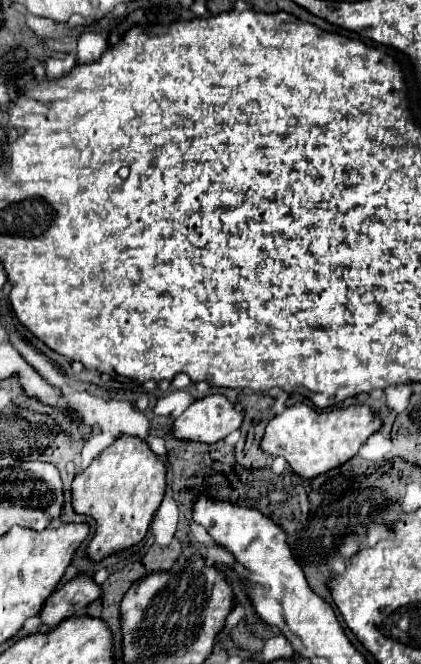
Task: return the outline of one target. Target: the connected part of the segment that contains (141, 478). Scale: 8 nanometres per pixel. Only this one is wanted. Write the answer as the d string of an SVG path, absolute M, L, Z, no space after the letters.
M120 435L106 447L72 483L72 503L76 513L90 513L98 527L86 555L92 561L126 549L144 539L148 525L162 503L166 491L166 463L148 447L146 441Z

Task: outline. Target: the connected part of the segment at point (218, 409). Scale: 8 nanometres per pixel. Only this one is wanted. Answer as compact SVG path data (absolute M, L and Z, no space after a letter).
M208 395L194 401L174 423L174 435L188 441L216 443L236 431L244 421L244 413L238 411L224 395Z

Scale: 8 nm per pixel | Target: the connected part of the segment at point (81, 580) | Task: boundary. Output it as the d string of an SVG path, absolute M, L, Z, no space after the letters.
M78 575L46 599L46 603L40 611L42 623L58 625L66 617L74 615L82 607L96 601L100 595L102 595L102 585L98 585L88 575Z

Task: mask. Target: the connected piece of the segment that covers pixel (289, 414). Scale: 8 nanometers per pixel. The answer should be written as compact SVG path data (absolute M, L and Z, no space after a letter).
M304 403L288 407L282 415L276 415L264 433L262 449L272 455L282 455L294 473L312 479L324 471L330 471L348 459L352 459L364 441L380 431L382 419L368 405L350 405L346 409L312 409Z

